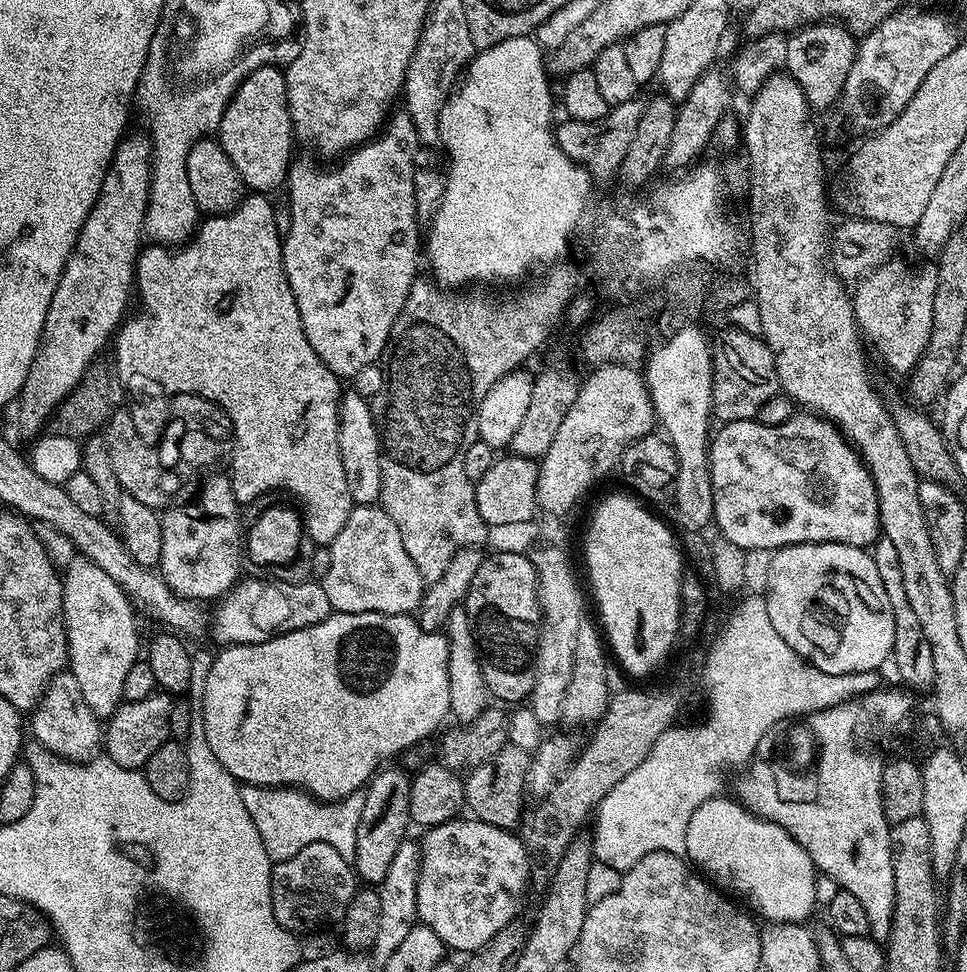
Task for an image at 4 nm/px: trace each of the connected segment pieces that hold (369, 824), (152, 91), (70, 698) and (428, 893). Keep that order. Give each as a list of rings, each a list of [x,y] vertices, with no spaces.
[[[384,766],[368,781],[363,789],[366,806],[362,806],[362,822],[358,822],[358,844],[354,871],[361,881],[368,886],[378,886],[382,878],[386,878],[386,870],[390,870],[390,862],[394,854],[398,854],[398,846],[409,835],[410,821],[410,786],[409,773],[400,768]]]
[[[160,23],[156,28],[156,37],[150,42],[148,61],[144,64],[144,73],[136,87],[134,104],[137,109],[140,107],[140,112],[148,123],[146,131],[152,138],[152,181],[148,191],[148,209],[144,215],[144,236],[152,239],[149,241],[156,246],[179,246],[188,243],[198,227],[198,209],[194,194],[190,194],[190,178],[186,178],[186,158],[198,141],[219,133],[226,106],[232,101],[232,92],[216,86],[210,90],[206,87],[197,88],[196,92],[191,94],[173,92],[168,86],[168,80],[164,80],[162,71],[165,41],[166,26]]]
[[[70,670],[58,673],[48,683],[40,703],[32,709],[30,719],[31,739],[47,752],[62,756],[69,762],[87,762],[101,751],[101,721],[92,713],[90,706],[86,706],[86,698],[82,698],[82,689],[78,687],[78,678],[74,678]]]
[[[457,818],[439,824],[433,828],[427,829],[423,833],[424,840],[419,841],[420,846],[420,869],[418,870],[418,904],[416,906],[416,914],[419,923],[426,925],[430,930],[434,930],[434,934],[438,934],[438,938],[444,943],[445,949],[456,952],[464,952],[463,954],[471,954],[484,948],[492,941],[503,928],[515,925],[517,923],[516,915],[524,908],[524,896],[526,888],[530,886],[531,879],[531,857],[528,855],[527,845],[523,839],[520,840],[515,835],[515,831],[499,828],[498,826],[490,826],[486,822],[475,818]]]

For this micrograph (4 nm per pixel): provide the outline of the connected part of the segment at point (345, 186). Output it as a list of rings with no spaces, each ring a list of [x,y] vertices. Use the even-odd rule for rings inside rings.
[[[396,110],[389,115],[382,131],[373,136],[366,144],[361,144],[359,148],[353,148],[339,161],[337,168],[328,168],[323,172],[320,168],[315,168],[306,161],[297,159],[288,170],[286,181],[286,193],[288,200],[286,206],[292,215],[290,230],[283,237],[284,245],[284,269],[286,278],[290,282],[290,290],[294,294],[294,302],[298,306],[298,314],[302,318],[302,330],[306,330],[306,342],[314,346],[314,354],[322,358],[322,362],[338,378],[354,378],[362,366],[370,366],[377,363],[384,355],[384,348],[388,345],[390,330],[410,294],[410,286],[418,279],[416,272],[416,251],[422,248],[422,232],[418,227],[416,218],[416,203],[414,202],[414,178],[418,171],[416,164],[416,151],[422,148],[422,141],[414,122],[409,118],[407,111]]]

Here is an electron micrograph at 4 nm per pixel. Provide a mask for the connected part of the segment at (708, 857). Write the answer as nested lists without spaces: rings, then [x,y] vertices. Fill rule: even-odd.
[[[735,798],[720,799],[702,802],[690,814],[690,826],[686,826],[687,859],[705,877],[721,880],[716,881],[721,885],[728,884],[729,893],[745,896],[765,916],[765,921],[778,924],[807,921],[812,908],[817,907],[814,882],[818,873],[810,854],[782,826],[755,816]]]

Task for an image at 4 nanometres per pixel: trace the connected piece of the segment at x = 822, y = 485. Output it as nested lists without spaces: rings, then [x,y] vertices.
[[[797,414],[778,426],[766,426],[759,420],[739,420],[730,422],[721,427],[721,432],[711,437],[710,463],[712,466],[712,489],[714,490],[714,514],[712,515],[715,527],[720,527],[720,536],[729,540],[734,546],[751,550],[751,548],[768,548],[775,550],[785,548],[791,544],[845,544],[855,548],[867,549],[876,543],[881,535],[880,511],[878,498],[874,490],[872,475],[861,460],[859,454],[851,444],[844,439],[843,432],[836,425],[815,414]]]

